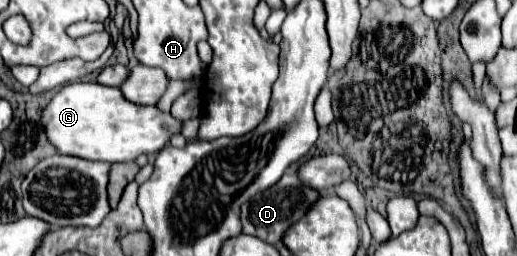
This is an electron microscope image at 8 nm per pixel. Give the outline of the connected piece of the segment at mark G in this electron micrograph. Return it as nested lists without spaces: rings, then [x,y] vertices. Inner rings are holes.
[[[74,82],[62,86],[44,106],[40,122],[46,140],[58,150],[58,154],[110,164],[134,162],[140,154],[158,152],[168,144],[172,134],[180,132],[182,126],[172,114],[160,112],[154,106],[132,104],[120,96],[118,88],[108,88],[96,82]]]

